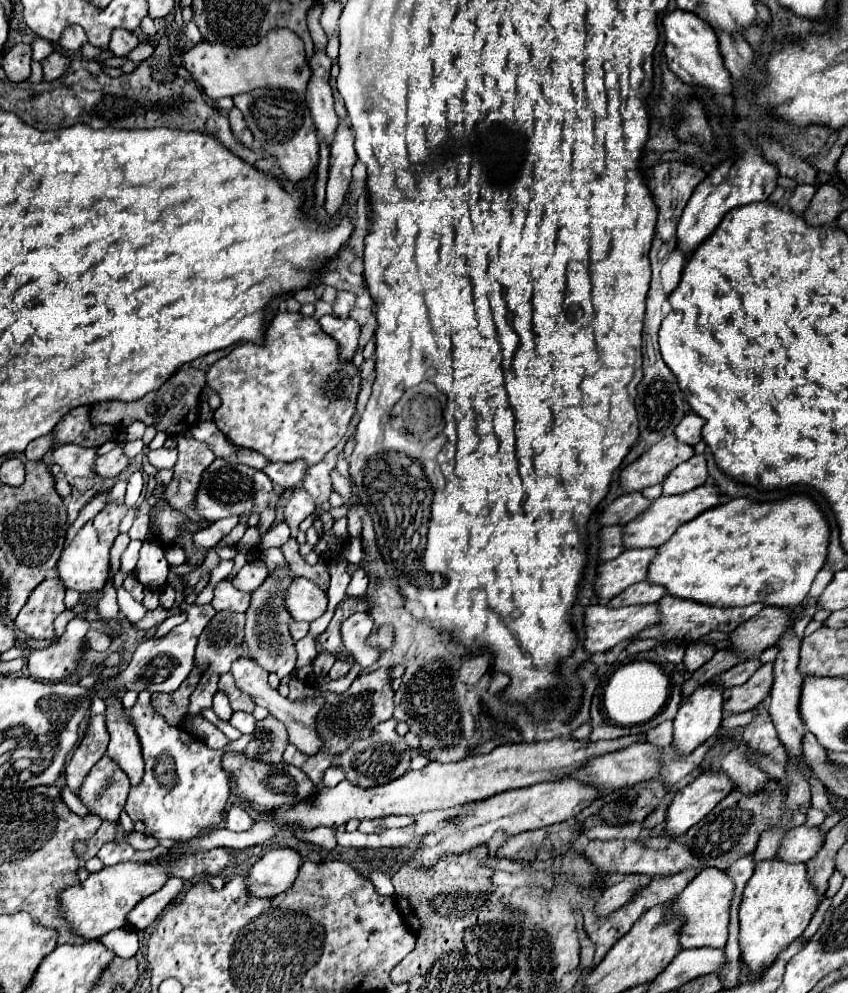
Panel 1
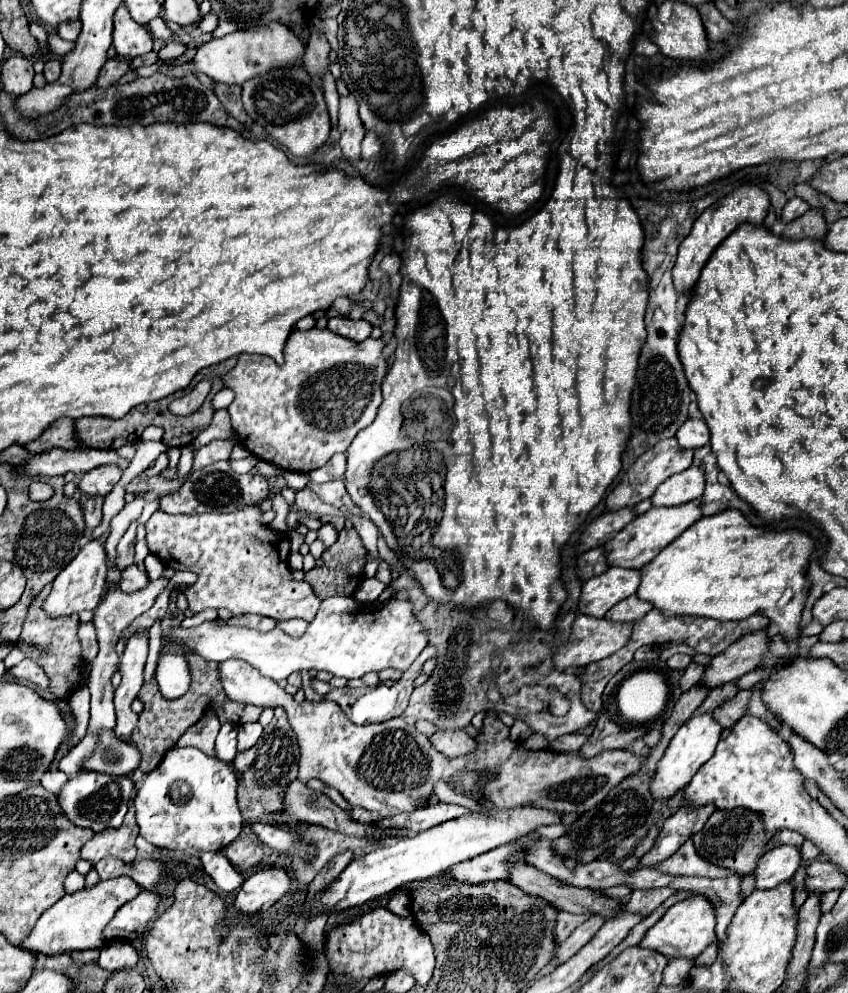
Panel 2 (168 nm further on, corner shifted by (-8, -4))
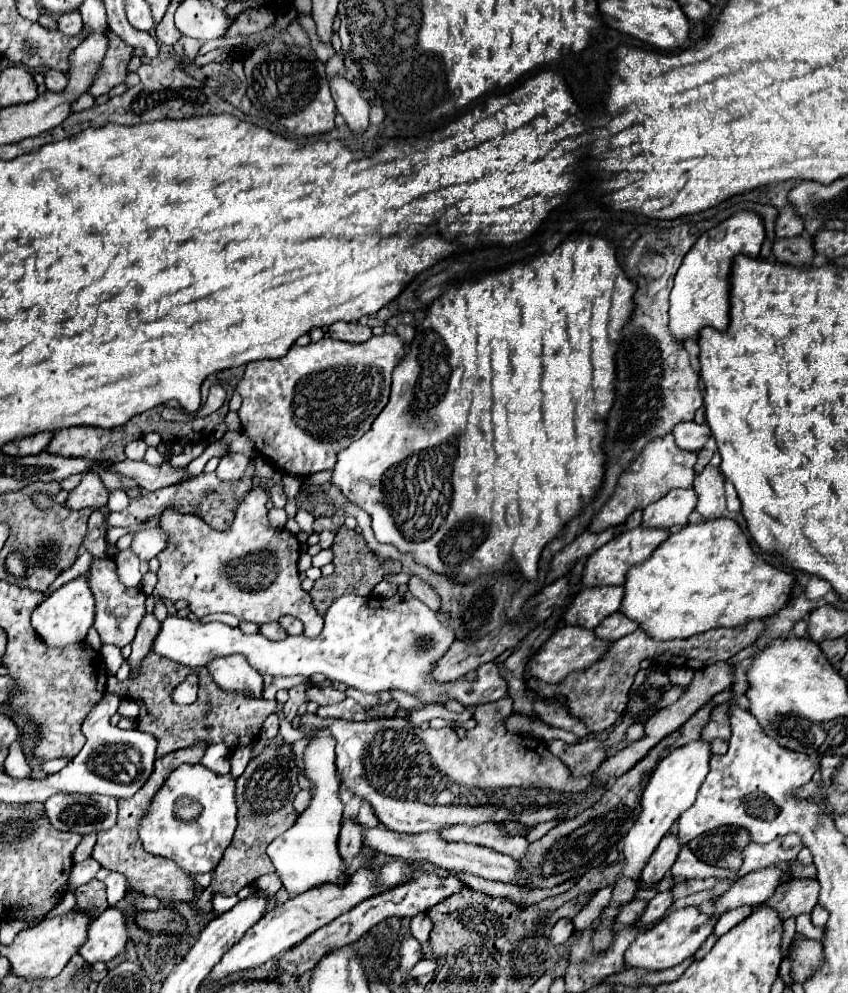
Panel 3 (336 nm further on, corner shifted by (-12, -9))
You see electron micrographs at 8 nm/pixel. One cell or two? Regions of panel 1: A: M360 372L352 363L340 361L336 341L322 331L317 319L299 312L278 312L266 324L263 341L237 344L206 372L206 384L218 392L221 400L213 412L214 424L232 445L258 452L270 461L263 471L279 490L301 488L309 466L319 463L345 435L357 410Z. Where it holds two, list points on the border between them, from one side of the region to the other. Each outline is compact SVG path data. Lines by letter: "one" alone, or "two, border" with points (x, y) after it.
A: two, border (270, 462), (303, 459), (309, 465)

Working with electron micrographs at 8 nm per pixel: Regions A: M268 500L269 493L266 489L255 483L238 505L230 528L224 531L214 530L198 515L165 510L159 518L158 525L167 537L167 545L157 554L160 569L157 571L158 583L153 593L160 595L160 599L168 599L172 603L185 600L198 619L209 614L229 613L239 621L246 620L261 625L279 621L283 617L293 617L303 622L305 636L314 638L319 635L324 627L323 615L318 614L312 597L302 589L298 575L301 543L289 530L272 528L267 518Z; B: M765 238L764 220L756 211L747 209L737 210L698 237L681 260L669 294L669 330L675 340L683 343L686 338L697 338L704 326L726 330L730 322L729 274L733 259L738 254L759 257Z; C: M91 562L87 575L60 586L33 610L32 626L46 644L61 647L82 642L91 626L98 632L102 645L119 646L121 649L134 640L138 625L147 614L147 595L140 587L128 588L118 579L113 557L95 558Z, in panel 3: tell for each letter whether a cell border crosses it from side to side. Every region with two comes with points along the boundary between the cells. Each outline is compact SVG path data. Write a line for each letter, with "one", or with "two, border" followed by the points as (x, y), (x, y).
A: one
B: one
C: two, border (87, 575), (95, 605), (93, 625)

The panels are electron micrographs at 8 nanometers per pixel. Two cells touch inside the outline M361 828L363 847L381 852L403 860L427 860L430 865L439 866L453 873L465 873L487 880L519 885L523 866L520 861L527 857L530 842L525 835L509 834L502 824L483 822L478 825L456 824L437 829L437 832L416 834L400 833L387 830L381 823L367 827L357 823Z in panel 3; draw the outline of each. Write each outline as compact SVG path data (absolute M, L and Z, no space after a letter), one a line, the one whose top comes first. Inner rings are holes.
M483 822L474 826L456 824L438 828L437 833L447 842L464 842L491 848L519 861L527 857L531 844L525 835L509 834L506 829L502 828L502 824L495 822Z
M357 823L361 828L361 837L363 837L363 847L365 849L381 852L392 857L400 857L403 860L417 861L427 860L430 865L439 866L453 873L465 873L487 880L519 885L523 866L520 861L512 858L510 855L501 854L492 850L464 842L447 842L440 838L437 832L421 832L416 834L400 833L393 830L387 830L381 823L377 826L367 827Z

